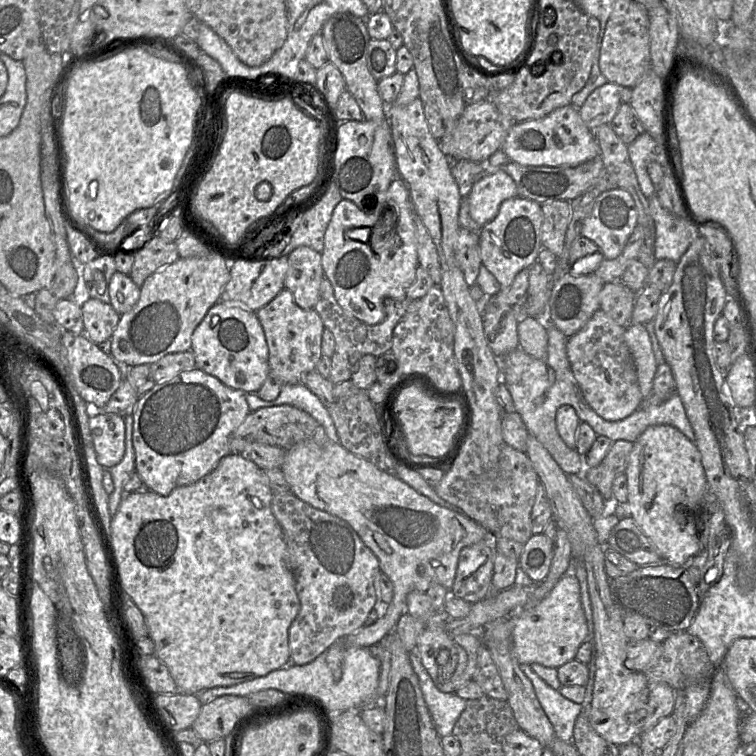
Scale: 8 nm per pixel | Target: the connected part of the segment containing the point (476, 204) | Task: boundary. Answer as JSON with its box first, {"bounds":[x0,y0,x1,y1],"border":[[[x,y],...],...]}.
{"bounds":[467,170,518,226],"border":[[[503,170],[476,181],[467,195],[471,218],[484,226],[498,214],[503,201],[518,196],[513,178]]]}

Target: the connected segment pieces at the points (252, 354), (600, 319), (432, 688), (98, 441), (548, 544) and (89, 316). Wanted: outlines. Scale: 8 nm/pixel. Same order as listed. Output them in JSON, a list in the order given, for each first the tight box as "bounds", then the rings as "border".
[{"bounds":[191,302,270,393],"border":[[[218,302],[212,306],[192,334],[191,348],[196,368],[234,390],[257,393],[270,372],[268,346],[254,311],[239,302]]]},{"bounds":[567,311,643,421],"border":[[[604,311],[594,313],[587,324],[568,338],[567,357],[587,404],[603,419],[619,421],[640,408],[643,397],[631,351],[625,341],[625,329]]]},{"bounds":[409,646,466,738],"border":[[[416,646],[409,652],[409,661],[415,672],[423,699],[440,738],[452,734],[453,727],[466,706],[456,694],[439,691],[423,667]]]},{"bounds":[88,413,125,468],"border":[[[100,413],[89,417],[88,426],[97,462],[104,468],[117,465],[125,453],[124,417]]]},{"bounds":[519,533,554,583],"border":[[[543,533],[533,534],[524,544],[519,567],[535,583],[541,583],[548,575],[553,557],[554,540]]]},{"bounds":[81,298,120,344],"border":[[[89,298],[81,306],[85,334],[92,342],[100,344],[111,338],[120,315],[110,303]]]}]

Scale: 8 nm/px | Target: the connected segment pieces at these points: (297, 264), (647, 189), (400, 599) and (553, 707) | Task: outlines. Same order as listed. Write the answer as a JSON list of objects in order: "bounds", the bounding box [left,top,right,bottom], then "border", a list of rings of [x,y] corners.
[{"bounds":[284,246,324,309],"border":[[[299,246],[288,255],[284,288],[292,293],[300,308],[314,309],[324,277],[321,253],[310,247]]]},{"bounds":[628,132,668,198],"border":[[[648,132],[641,133],[628,145],[628,155],[635,171],[640,188],[647,198],[656,194],[656,188],[647,172],[650,162],[668,167],[662,143],[658,143]]]},{"bounds":[281,442,487,679],"border":[[[300,442],[285,451],[281,466],[291,492],[310,506],[327,512],[347,522],[364,544],[376,556],[380,571],[393,584],[393,598],[385,607],[385,614],[371,626],[362,626],[358,631],[337,640],[326,650],[326,662],[335,679],[342,674],[343,650],[346,647],[375,645],[393,631],[400,616],[406,612],[406,596],[413,590],[425,593],[431,583],[438,583],[450,591],[463,548],[486,539],[487,530],[462,512],[442,507],[418,493],[395,474],[381,471],[369,461],[346,450],[340,443],[326,442],[318,446],[314,442]]]},{"bounds":[520,664,584,742],"border":[[[520,664],[521,670],[524,672],[526,677],[531,681],[536,696],[540,702],[542,709],[544,710],[546,716],[551,722],[556,738],[565,742],[570,742],[573,740],[574,725],[578,715],[580,714],[584,705],[575,703],[567,698],[565,698],[559,690],[555,690],[550,687],[544,680],[542,680],[528,664]]]}]

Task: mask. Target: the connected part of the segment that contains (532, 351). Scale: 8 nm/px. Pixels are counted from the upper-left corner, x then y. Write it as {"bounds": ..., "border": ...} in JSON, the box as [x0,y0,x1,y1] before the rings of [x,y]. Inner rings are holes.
{"bounds":[517,317,548,360],"border":[[[534,317],[520,318],[517,325],[519,347],[530,356],[546,360],[548,331]]]}

